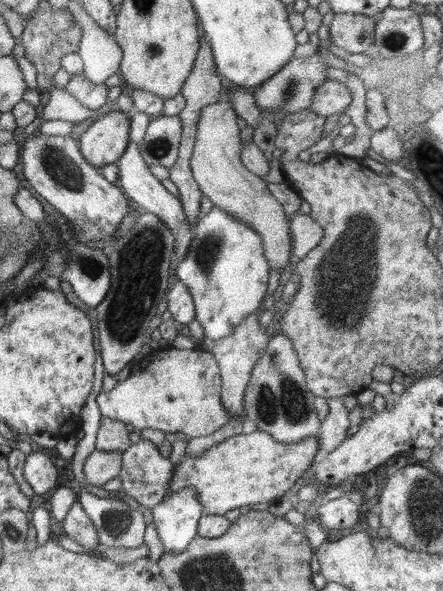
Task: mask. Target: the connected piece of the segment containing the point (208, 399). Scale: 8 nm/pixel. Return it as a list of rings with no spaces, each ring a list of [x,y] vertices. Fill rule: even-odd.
[[[201,348],[152,349],[131,364],[131,372],[126,380],[117,382],[110,391],[100,391],[96,400],[103,417],[118,419],[138,430],[152,428],[164,433],[180,431],[188,439],[210,435],[229,421],[221,400],[219,365],[211,352]]]

